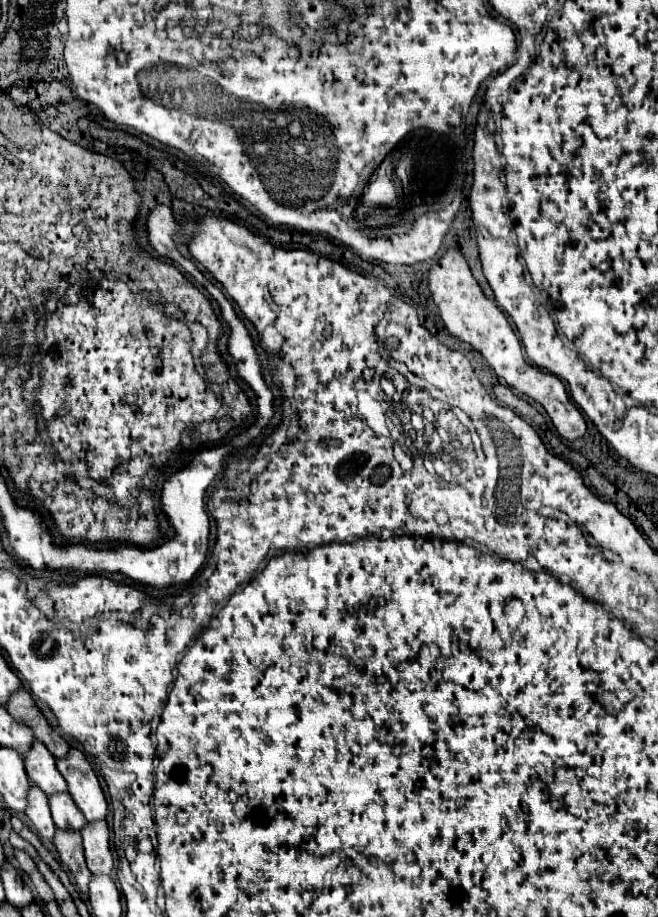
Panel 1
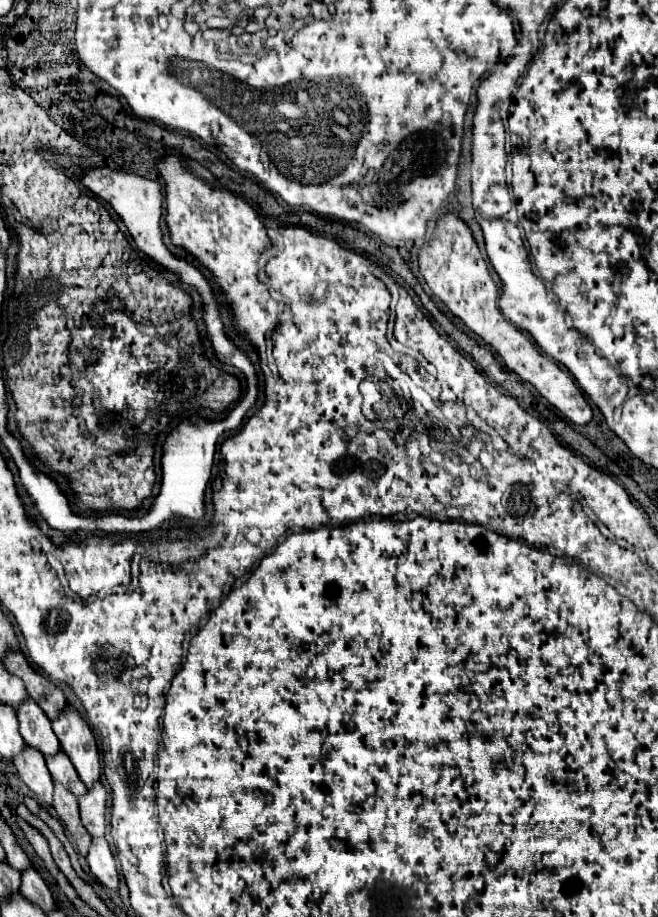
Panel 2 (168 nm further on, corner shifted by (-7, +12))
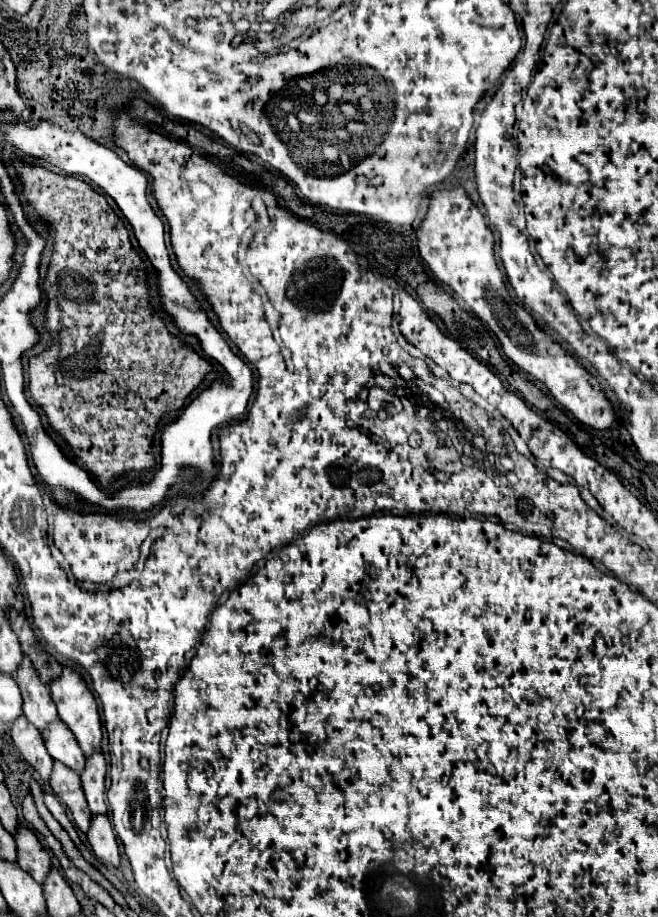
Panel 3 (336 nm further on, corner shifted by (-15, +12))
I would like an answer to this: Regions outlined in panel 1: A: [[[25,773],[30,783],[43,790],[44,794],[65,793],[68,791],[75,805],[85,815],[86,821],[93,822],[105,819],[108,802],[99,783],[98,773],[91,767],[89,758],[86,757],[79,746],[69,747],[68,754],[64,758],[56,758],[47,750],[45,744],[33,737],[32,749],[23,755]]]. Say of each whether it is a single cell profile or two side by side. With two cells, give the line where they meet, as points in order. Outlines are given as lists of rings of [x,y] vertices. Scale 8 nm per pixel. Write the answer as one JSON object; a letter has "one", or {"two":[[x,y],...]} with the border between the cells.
{"A":{"two":[[56,758],[56,769],[64,779],[67,790]]}}

